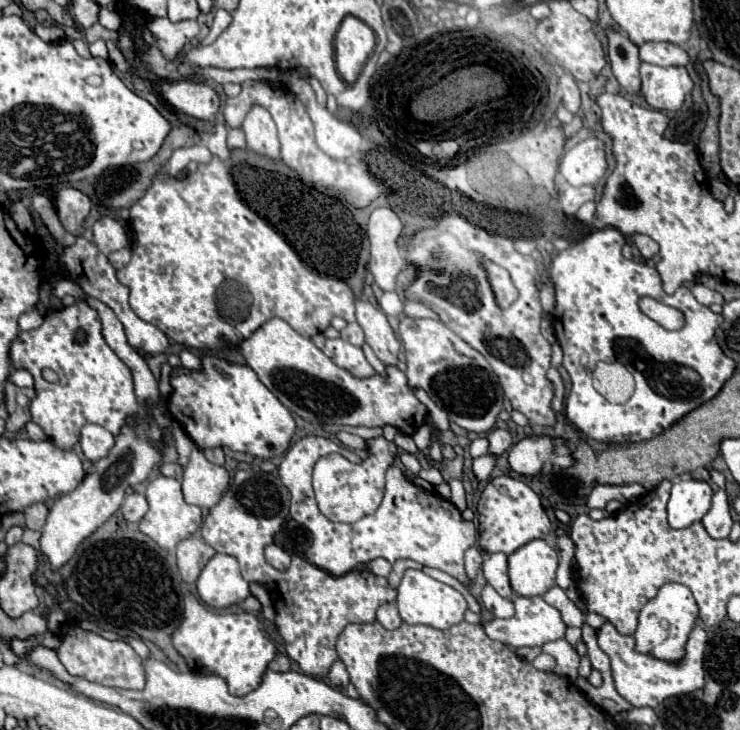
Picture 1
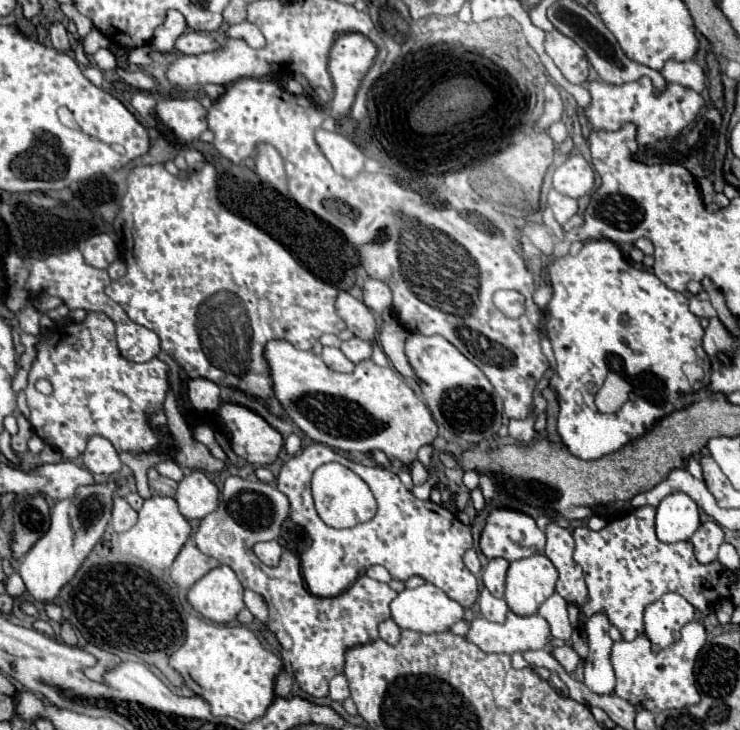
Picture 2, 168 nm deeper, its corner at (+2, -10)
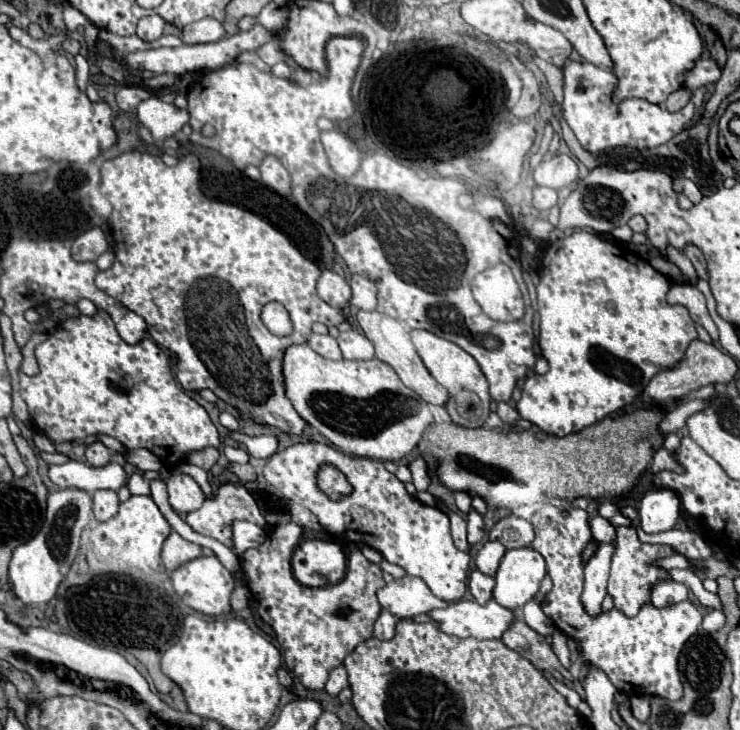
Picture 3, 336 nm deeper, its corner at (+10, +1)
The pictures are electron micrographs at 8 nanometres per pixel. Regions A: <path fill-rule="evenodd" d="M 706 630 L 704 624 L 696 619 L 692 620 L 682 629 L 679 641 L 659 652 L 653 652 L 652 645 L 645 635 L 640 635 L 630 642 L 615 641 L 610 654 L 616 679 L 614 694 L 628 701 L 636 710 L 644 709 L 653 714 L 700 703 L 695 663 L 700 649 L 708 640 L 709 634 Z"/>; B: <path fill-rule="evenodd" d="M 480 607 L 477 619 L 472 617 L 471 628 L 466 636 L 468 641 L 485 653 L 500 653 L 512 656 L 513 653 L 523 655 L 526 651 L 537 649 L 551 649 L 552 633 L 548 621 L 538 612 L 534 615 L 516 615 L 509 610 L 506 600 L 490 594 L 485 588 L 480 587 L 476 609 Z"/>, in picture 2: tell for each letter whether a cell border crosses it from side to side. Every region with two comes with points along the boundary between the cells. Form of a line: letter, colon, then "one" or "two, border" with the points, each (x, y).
A: one
B: two, border (509, 610), (505, 621), (501, 623), (493, 622), (478, 615)

